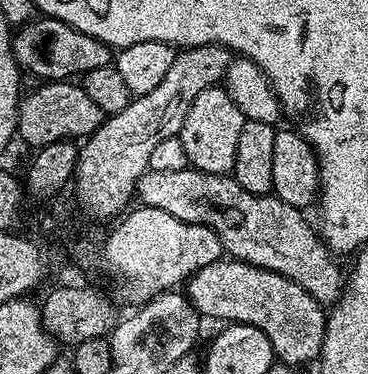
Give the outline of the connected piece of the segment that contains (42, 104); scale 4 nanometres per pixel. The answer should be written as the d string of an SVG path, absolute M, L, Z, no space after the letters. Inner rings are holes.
M47 80L36 90L22 95L19 103L17 134L31 145L31 148L48 146L54 142L86 140L104 120L103 110L89 97L82 85L71 80Z

